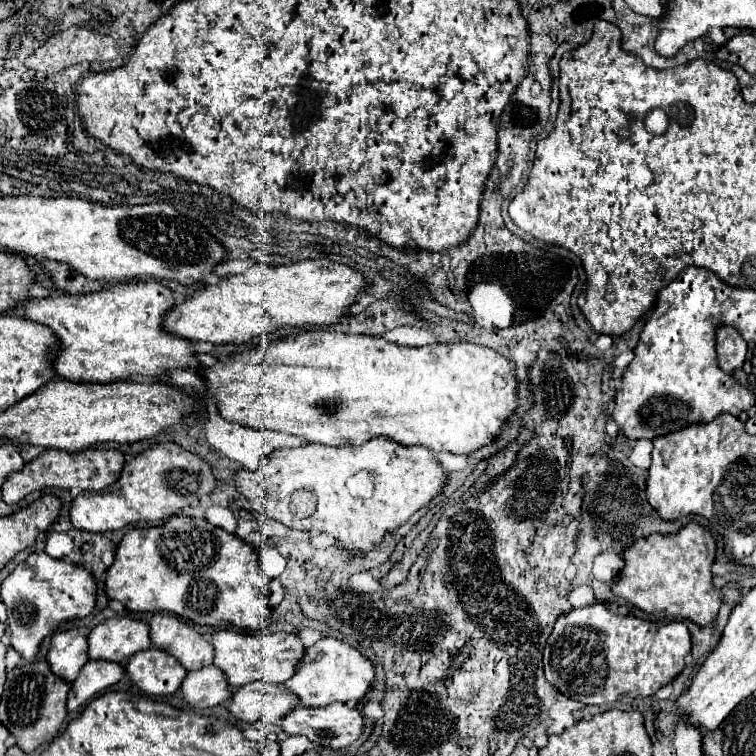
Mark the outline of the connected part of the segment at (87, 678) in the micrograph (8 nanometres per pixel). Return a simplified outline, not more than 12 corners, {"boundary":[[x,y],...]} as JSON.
{"boundary":[[88,660],[68,694],[68,710],[124,676],[124,666]]}

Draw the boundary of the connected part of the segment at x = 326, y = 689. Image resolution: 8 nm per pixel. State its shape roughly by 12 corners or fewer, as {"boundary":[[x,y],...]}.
{"boundary":[[342,640],[306,648],[284,686],[300,704],[358,702],[374,668]]}

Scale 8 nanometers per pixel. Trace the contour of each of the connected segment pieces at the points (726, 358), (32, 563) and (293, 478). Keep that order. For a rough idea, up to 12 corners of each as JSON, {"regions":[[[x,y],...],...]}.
{"regions":[[[718,326],[718,364],[734,376],[746,362],[746,340],[732,326]],[[34,552],[2,582],[12,648],[34,660],[94,610],[78,564]],[[428,448],[274,450],[236,490],[374,550],[444,486]]]}

